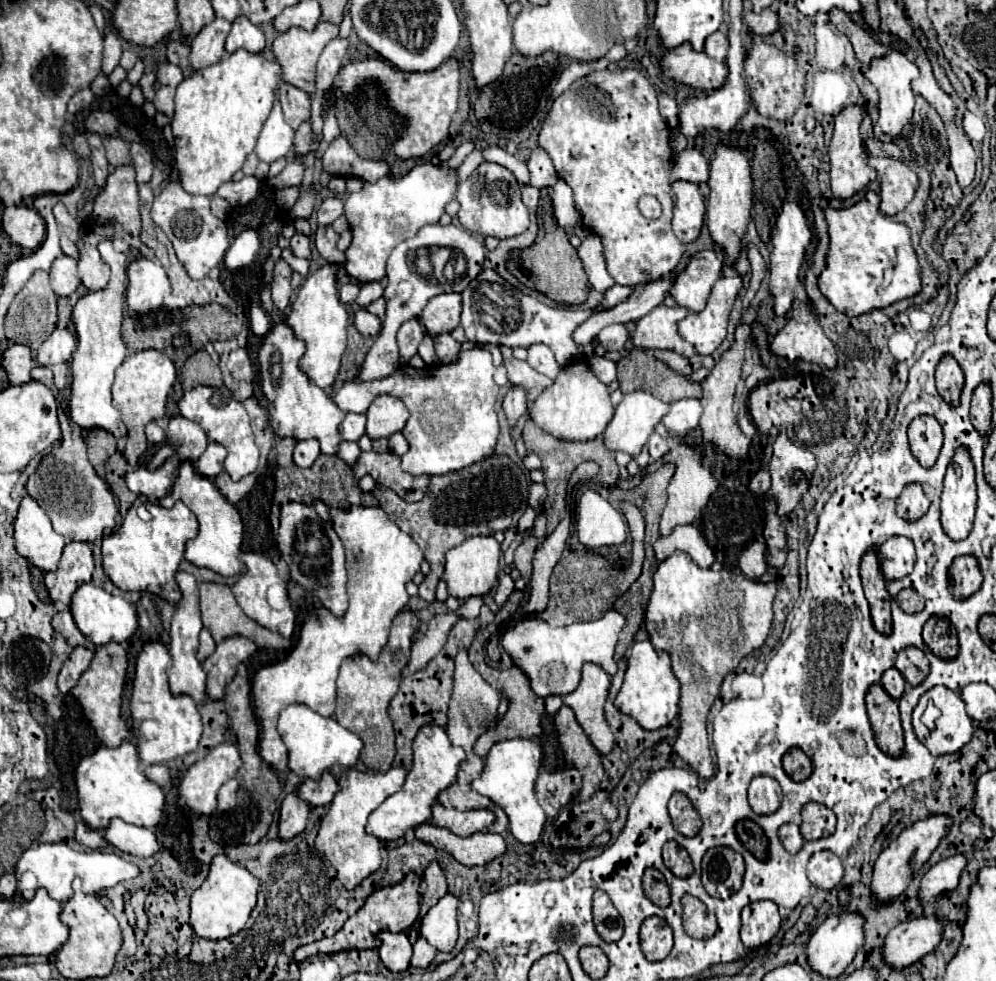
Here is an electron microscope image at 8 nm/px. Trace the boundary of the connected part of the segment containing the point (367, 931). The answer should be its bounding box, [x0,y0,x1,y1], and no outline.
[293,873,421,963]

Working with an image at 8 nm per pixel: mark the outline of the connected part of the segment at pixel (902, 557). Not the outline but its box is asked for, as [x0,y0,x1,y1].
[879,537,915,583]

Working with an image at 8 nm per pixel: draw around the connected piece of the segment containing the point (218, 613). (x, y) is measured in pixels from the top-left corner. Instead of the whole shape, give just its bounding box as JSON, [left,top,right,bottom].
[199,583,291,649]

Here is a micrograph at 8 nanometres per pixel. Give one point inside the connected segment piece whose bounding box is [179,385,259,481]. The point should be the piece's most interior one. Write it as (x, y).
(224, 419)

